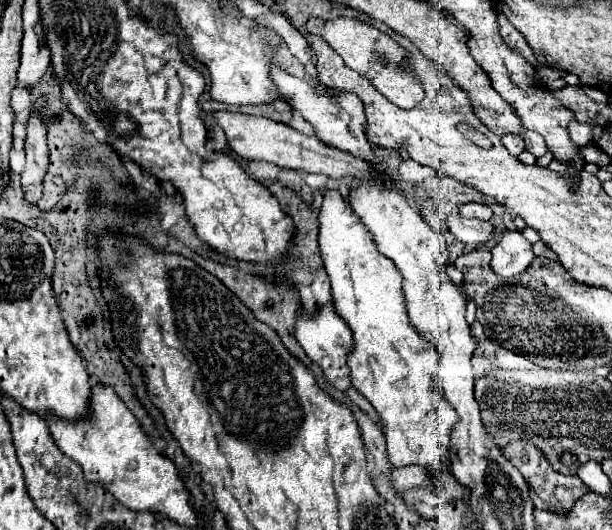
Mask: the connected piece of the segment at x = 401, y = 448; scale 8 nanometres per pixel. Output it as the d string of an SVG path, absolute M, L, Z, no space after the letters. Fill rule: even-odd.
M324 190L322 192L322 204L318 208L318 222L320 222L320 230L318 230L318 246L320 246L320 256L324 262L324 270L330 278L330 290L332 290L332 302L334 302L334 312L350 326L352 330L352 350L348 352L348 366L352 370L350 378L352 378L352 386L378 410L380 414L380 424L384 426L384 436L388 442L388 456L392 466L408 466L408 464L422 464L428 468L430 474L440 474L444 468L450 468L450 460L446 456L446 452L450 452L450 428L452 424L456 424L458 416L454 416L454 410L450 408L450 404L446 404L446 400L442 400L442 394L438 394L438 352L434 352L434 348L430 348L430 344L422 344L422 340L418 340L418 332L414 332L414 326L408 320L408 312L406 312L406 302L402 296L402 276L398 272L398 268L394 268L394 262L386 256L382 256L378 252L378 248L374 248L374 240L370 240L370 232L366 232L366 228L362 228L362 222L358 220L358 216L354 214L352 206L342 198L340 192L336 190Z

